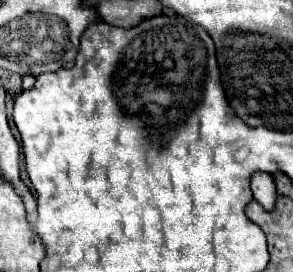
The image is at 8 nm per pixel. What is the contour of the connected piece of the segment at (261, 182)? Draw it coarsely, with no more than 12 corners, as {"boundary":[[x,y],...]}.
{"boundary":[[255,172],[251,190],[255,200],[273,210],[277,190],[271,174]]}

